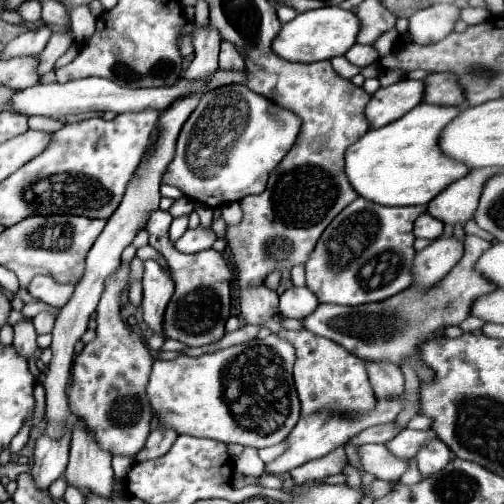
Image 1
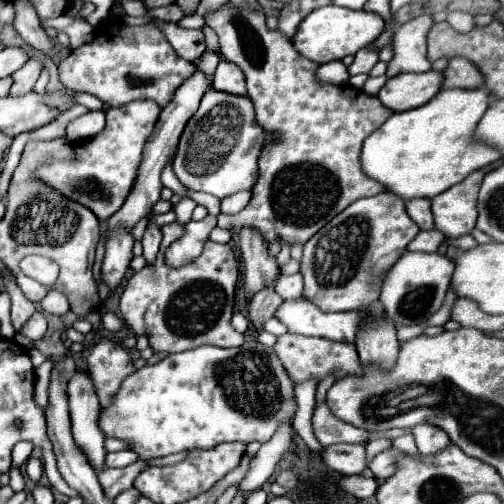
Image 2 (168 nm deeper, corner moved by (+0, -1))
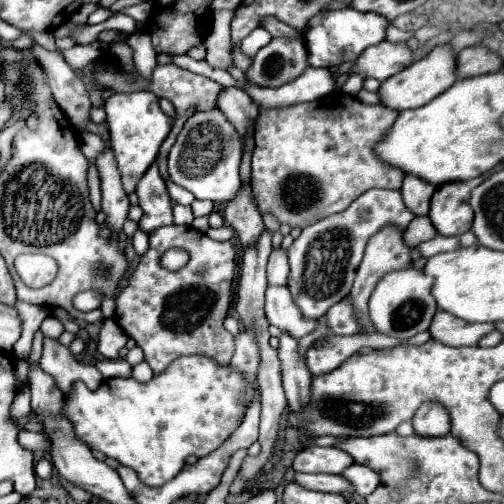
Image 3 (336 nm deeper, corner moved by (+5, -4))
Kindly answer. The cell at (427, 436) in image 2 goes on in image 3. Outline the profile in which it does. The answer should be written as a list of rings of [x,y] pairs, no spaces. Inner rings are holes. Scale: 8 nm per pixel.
[[[424,404],[424,408],[420,408],[412,418],[412,426],[418,436],[446,436],[450,432],[448,424],[448,412],[444,412],[440,404]]]

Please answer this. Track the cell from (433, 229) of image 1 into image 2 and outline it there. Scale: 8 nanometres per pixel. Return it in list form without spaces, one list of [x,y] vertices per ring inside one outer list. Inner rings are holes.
[[[415,197],[413,201],[405,201],[409,217],[419,225],[419,229],[433,229],[433,213],[431,213],[431,199]]]

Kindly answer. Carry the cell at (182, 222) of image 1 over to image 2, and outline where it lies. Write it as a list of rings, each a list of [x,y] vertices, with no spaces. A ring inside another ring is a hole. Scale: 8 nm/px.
[[[183,197],[181,199],[181,203],[179,205],[175,205],[173,209],[175,209],[175,213],[177,213],[177,221],[179,223],[189,223],[191,221],[191,213],[193,213],[193,209],[197,207],[197,203],[193,201],[193,199],[187,199],[187,197]]]

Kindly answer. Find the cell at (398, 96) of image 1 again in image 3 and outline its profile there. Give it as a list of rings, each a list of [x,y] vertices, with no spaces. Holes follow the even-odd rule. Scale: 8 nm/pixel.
[[[448,44],[436,46],[426,58],[416,60],[416,64],[404,68],[402,72],[394,74],[386,82],[380,84],[378,96],[380,102],[392,110],[408,110],[408,108],[420,108],[428,104],[432,98],[442,94],[446,88],[450,88],[456,82],[456,56],[452,54],[452,48]]]

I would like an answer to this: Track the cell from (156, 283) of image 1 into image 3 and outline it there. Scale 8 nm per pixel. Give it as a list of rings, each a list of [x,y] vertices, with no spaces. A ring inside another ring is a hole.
[[[152,164],[152,168],[140,180],[136,194],[140,198],[140,208],[144,210],[144,216],[138,222],[142,232],[152,234],[156,228],[172,224],[170,196],[168,196],[164,180],[158,174],[156,164]]]

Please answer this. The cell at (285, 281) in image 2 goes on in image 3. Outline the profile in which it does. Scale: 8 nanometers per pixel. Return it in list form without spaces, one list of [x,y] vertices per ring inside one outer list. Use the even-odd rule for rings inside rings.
[[[282,248],[272,250],[270,260],[268,260],[268,284],[270,286],[288,286],[290,278],[290,266],[288,258]]]

